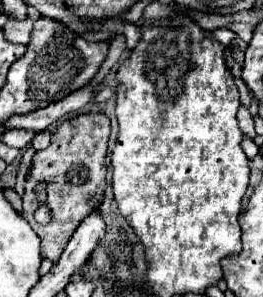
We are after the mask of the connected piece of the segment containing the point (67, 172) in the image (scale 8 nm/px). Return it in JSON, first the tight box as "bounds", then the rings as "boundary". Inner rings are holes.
{"bounds":[22,114,110,262],"boundary":[[[82,114],[62,122],[52,132],[52,144],[46,150],[34,154],[34,168],[26,180],[24,190],[24,210],[22,218],[28,220],[32,230],[40,236],[42,242],[42,258],[56,262],[72,238],[78,224],[96,210],[104,200],[106,190],[106,154],[108,154],[108,138],[110,138],[110,120],[104,114]],[[46,182],[46,208],[50,210],[50,222],[46,226],[38,224],[34,212],[40,208],[40,200],[36,196],[36,186]]]}

